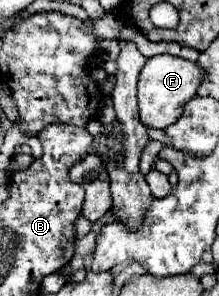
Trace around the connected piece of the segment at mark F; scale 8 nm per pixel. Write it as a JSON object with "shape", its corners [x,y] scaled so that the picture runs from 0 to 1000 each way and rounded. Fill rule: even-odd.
{"shape":[[[781,186],[680,193],[635,247],[635,280],[626,280],[644,416],[699,436],[763,436],[772,422],[790,422],[826,395],[836,355],[890,328],[918,274],[927,274],[927,233],[881,206]]]}

